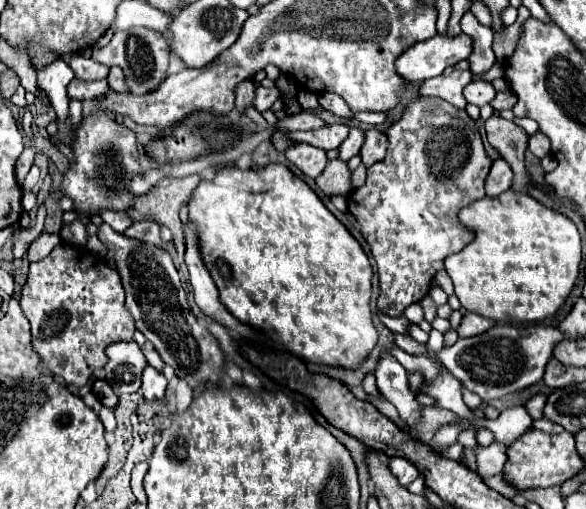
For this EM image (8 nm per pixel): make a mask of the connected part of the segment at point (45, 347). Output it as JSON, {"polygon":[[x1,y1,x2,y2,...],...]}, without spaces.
{"polygon":[[56,245,48,257,42,261,30,263,28,281,22,287,22,311,28,317,32,325,32,343,34,351,40,353,42,361,48,361,52,357,58,359,58,367,54,367,54,375,60,375,64,371,64,383,82,387,88,383,92,371,96,367,104,367,108,357,104,353,104,347,108,347,114,341,132,341,134,335,134,321,130,313,126,313,124,305,124,289,120,283,120,275,112,271,104,257,88,251,86,247,72,247,72,245]]}

